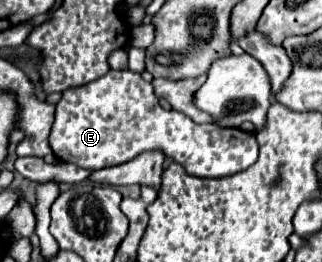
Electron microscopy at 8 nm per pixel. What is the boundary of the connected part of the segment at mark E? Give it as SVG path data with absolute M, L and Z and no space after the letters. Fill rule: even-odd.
M110 69L104 77L100 77L100 79L96 79L96 81L90 81L90 83L86 83L86 85L76 87L76 89L66 89L66 91L62 91L62 99L60 99L58 105L56 105L56 121L54 121L52 131L50 131L50 147L52 147L54 155L58 157L58 161L74 163L74 165L78 165L78 167L82 167L82 169L90 169L90 171L104 169L104 167L110 167L110 165L122 165L122 163L126 163L126 161L132 161L134 157L138 157L138 155L144 153L144 151L162 151L162 153L164 153L166 157L170 157L174 163L180 163L180 165L186 169L188 175L202 177L202 179L210 179L210 177L228 177L228 175L240 173L240 171L248 169L250 165L254 165L256 159L258 159L258 143L256 143L254 133L246 133L246 131L242 131L242 129L218 129L216 125L210 125L210 123L198 125L198 123L194 123L190 117L186 117L186 115L180 113L180 111L174 111L174 109L166 111L166 109L158 103L158 97L154 95L152 85L150 85L148 81L144 81L144 79L140 77L140 73L134 73L134 71L130 71L130 69L126 69L126 71L114 71L114 69Z

